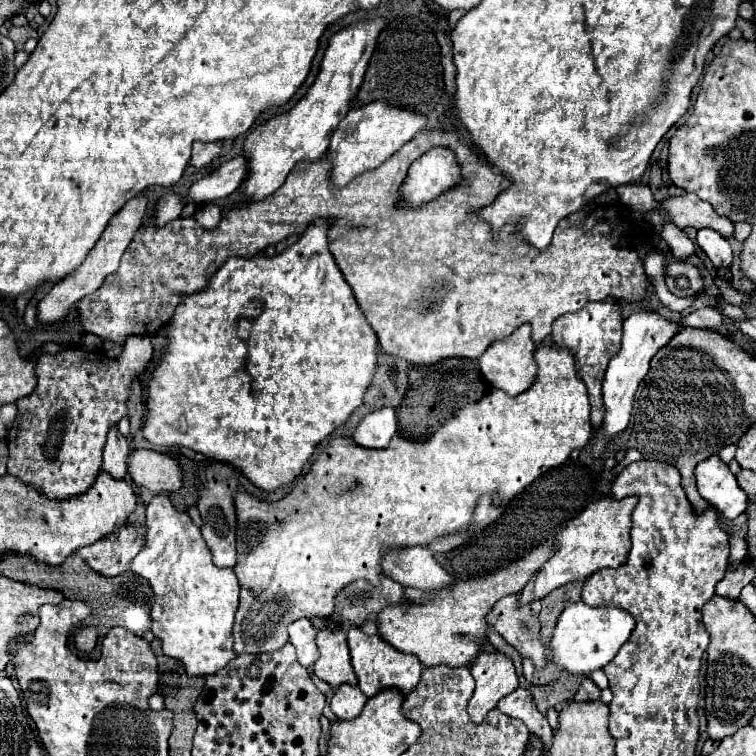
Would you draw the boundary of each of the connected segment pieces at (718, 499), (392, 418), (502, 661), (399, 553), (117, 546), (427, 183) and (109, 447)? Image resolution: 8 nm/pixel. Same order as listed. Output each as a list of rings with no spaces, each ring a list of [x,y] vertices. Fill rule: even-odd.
[[[718,455],[696,465],[696,483],[704,501],[714,505],[726,519],[736,519],[748,507],[746,493],[738,487],[736,477]]]
[[[386,407],[368,413],[356,427],[352,441],[356,445],[366,447],[366,449],[380,449],[390,443],[390,439],[398,433],[398,419],[396,419],[396,409]]]
[[[500,651],[480,653],[470,669],[476,689],[468,703],[468,713],[474,723],[482,723],[486,713],[494,709],[502,697],[510,695],[520,683],[514,661]]]
[[[428,547],[394,549],[392,553],[384,553],[380,567],[384,569],[386,577],[404,587],[416,587],[420,591],[434,591],[452,583],[452,577],[436,563],[434,553]]]
[[[128,523],[120,525],[116,533],[102,537],[100,541],[80,547],[78,555],[88,561],[92,571],[104,577],[116,577],[130,569],[132,557],[144,547],[144,523]]]
[[[444,147],[430,149],[412,163],[400,197],[412,207],[420,207],[456,183],[460,183],[460,167],[454,153]]]
[[[112,427],[108,433],[108,441],[104,445],[102,471],[110,473],[114,479],[124,479],[126,477],[128,453],[130,453],[128,439],[118,433],[118,427]]]

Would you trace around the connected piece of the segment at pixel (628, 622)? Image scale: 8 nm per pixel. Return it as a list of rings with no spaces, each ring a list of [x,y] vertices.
[[[582,601],[572,603],[562,611],[558,625],[554,629],[554,637],[550,643],[552,661],[560,669],[570,671],[572,675],[590,675],[592,671],[602,669],[616,657],[618,649],[632,635],[632,629],[634,629],[634,617],[620,607],[612,605],[590,607]]]

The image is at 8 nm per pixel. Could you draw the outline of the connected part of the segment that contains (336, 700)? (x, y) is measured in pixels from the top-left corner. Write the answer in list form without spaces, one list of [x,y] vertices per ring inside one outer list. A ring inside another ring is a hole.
[[[342,685],[336,689],[330,707],[338,719],[354,719],[360,715],[362,707],[366,705],[366,695],[352,685]]]

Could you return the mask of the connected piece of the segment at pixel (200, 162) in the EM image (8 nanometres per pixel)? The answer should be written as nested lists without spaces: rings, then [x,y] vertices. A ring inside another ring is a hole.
[[[198,141],[194,147],[192,147],[192,159],[190,159],[190,165],[194,167],[206,167],[214,157],[218,157],[218,153],[222,151],[222,143],[202,143]]]

